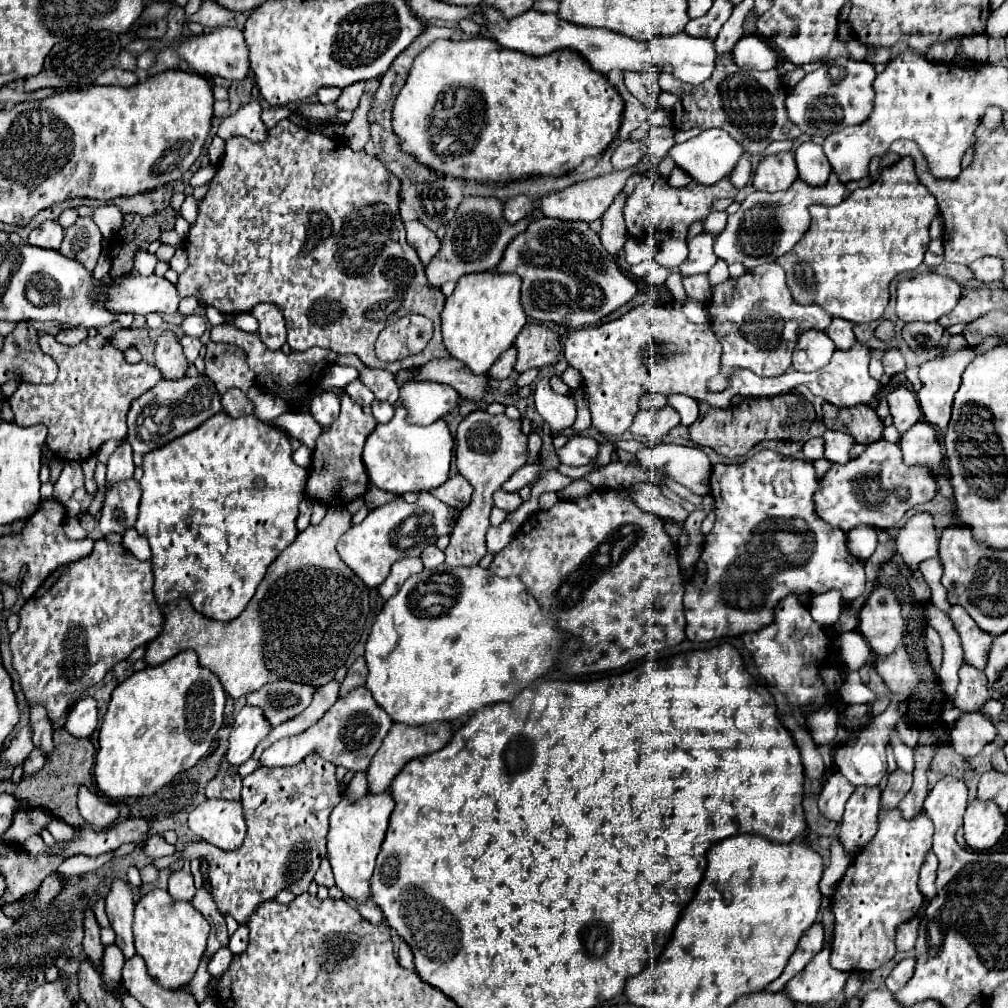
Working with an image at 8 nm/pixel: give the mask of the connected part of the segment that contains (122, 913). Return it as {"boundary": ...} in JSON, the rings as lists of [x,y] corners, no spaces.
{"boundary":[[[114,881],[106,897],[106,915],[116,933],[116,945],[122,949],[126,959],[136,955],[132,941],[132,911],[134,911],[134,899],[130,887],[124,881]]]}

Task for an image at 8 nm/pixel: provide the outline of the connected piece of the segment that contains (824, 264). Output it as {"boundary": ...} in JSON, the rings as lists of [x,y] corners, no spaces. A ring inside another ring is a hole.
{"boundary":[[[904,157],[896,165],[884,169],[872,185],[846,195],[840,205],[812,205],[810,215],[810,231],[802,237],[800,245],[778,259],[786,271],[786,285],[794,301],[800,305],[816,303],[832,317],[848,319],[852,323],[870,323],[880,319],[888,305],[890,281],[902,271],[914,271],[924,261],[930,243],[928,227],[938,215],[938,203],[916,177],[912,157]]]}

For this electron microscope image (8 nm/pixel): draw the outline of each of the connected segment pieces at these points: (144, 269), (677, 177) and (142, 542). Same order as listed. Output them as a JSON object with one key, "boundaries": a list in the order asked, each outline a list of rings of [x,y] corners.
{"boundaries":[[[[138,251],[136,261],[134,261],[134,271],[138,275],[152,275],[154,267],[156,267],[156,255],[148,251]]],[[[674,169],[672,173],[670,173],[670,177],[668,177],[668,185],[672,185],[672,187],[684,187],[684,185],[688,185],[692,179],[682,171],[682,169]]],[[[134,527],[124,531],[124,535],[122,535],[122,545],[124,545],[130,553],[134,553],[140,561],[148,561],[148,559],[152,557],[150,545],[148,545],[146,537],[142,537],[140,533],[136,533]]]]}

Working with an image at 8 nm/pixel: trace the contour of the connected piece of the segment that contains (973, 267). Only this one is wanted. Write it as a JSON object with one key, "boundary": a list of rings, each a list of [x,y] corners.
{"boundary":[[[984,257],[984,259],[970,263],[968,269],[974,273],[976,281],[992,283],[992,281],[998,281],[1002,277],[1002,263],[1004,261],[1000,261],[998,257]]]}

